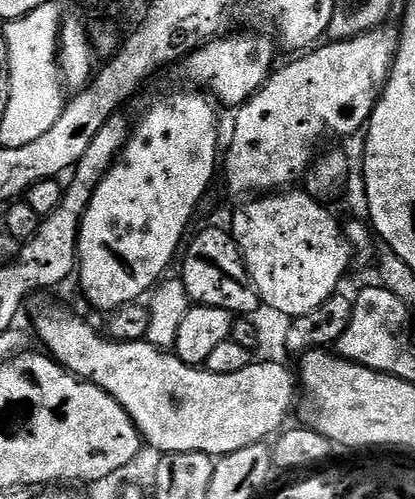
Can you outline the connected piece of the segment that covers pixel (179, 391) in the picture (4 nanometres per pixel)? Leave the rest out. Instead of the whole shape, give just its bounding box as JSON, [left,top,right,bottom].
[33,299,299,457]

